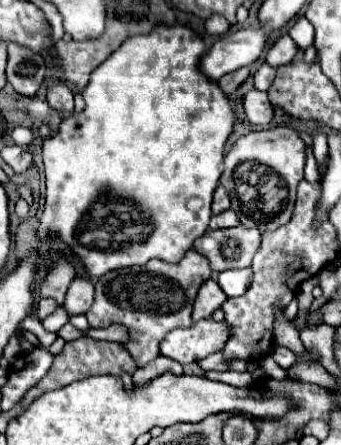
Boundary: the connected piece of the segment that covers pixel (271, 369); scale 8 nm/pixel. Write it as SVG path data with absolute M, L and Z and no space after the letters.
M270 355L263 358L259 364L264 369L266 375L270 378L275 378L279 381L288 378L287 371L280 368Z

